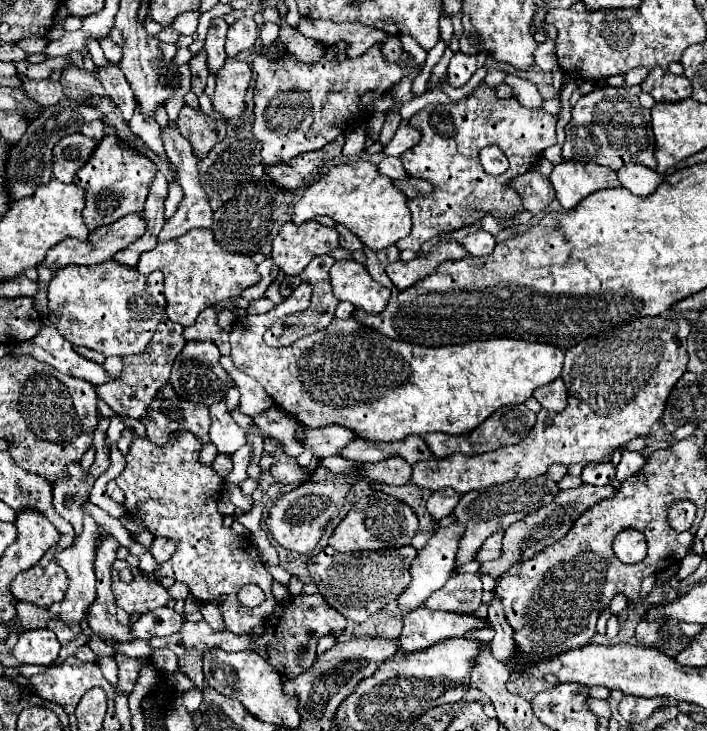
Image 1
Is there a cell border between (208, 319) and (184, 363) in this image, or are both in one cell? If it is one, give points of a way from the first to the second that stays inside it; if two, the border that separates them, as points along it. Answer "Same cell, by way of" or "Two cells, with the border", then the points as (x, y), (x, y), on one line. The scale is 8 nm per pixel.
Two cells, with the border (186, 342), (211, 341), (213, 342), (213, 344), (215, 344), (215, 346), (217, 346), (221, 354)

